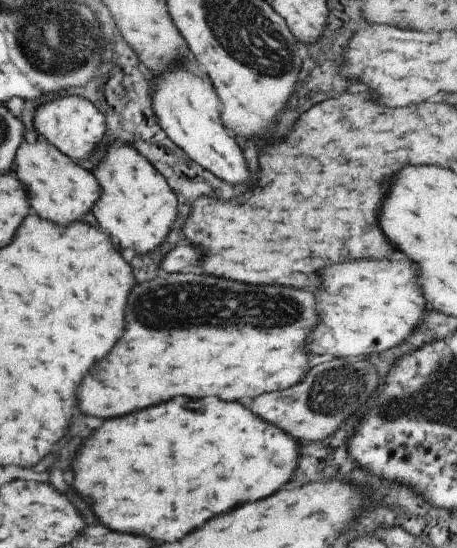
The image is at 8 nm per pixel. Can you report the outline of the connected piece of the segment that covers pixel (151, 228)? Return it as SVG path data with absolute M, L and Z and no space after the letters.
M114 141L105 148L104 157L92 173L99 180L97 184L101 184L101 196L93 214L105 234L117 238L121 248L133 248L137 254L147 254L165 242L177 218L178 195L135 146Z

